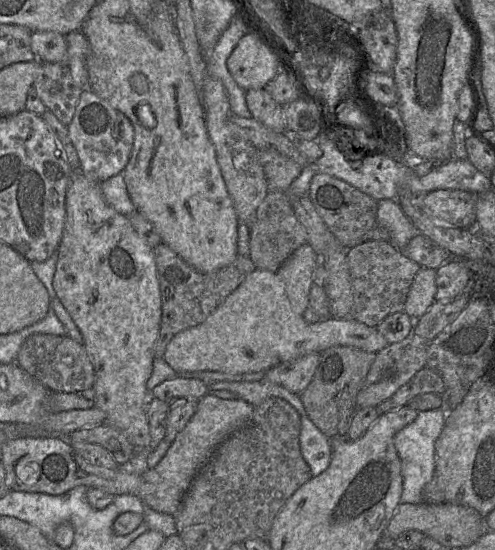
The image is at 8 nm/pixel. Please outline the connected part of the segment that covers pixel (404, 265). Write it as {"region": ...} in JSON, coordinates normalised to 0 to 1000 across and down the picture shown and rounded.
{"region":[[[741,436],[701,453],[715,533],[715,580],[760,595],[784,573],[816,567],[826,525],[851,484],[818,467],[788,438]]]}

